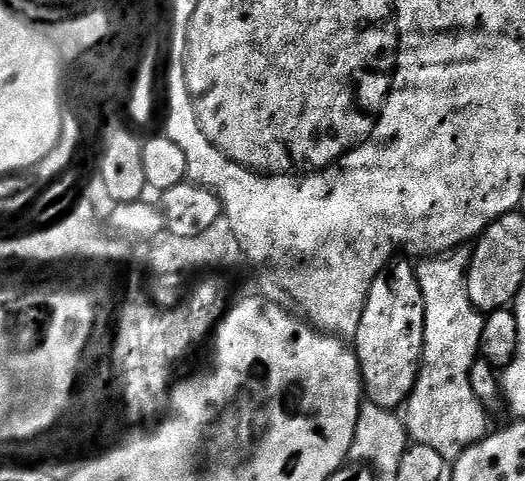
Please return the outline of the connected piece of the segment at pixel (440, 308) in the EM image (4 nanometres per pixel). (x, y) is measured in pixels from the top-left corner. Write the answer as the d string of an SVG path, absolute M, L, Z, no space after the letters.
M459 247L440 259L427 259L415 267L415 275L421 285L425 305L425 329L423 330L423 358L419 365L419 380L415 390L405 404L407 434L412 444L420 443L429 449L437 449L441 457L456 460L465 449L479 443L488 434L487 416L489 411L474 395L470 384L470 370L475 360L480 358L483 346L482 333L484 316L471 304L466 289L467 267L470 265L472 248Z

